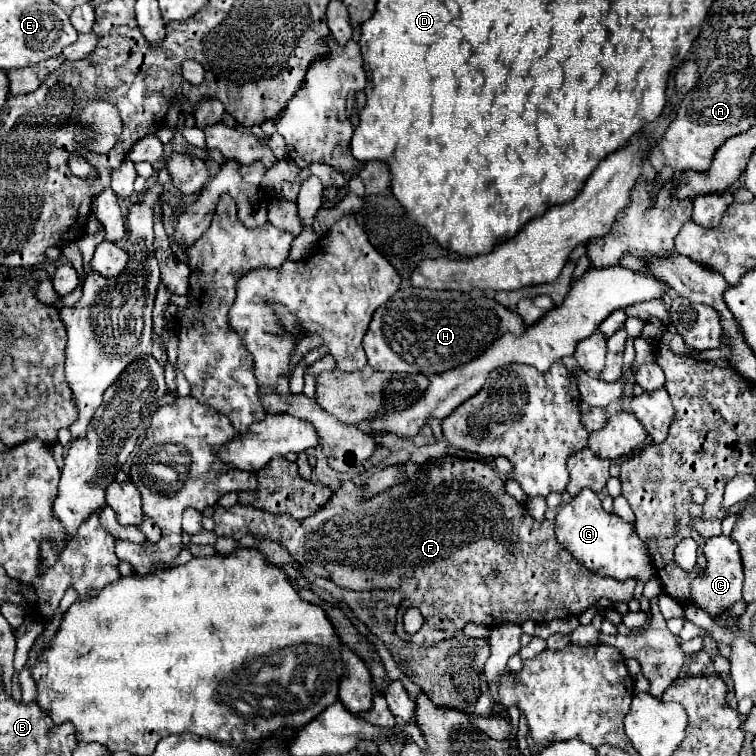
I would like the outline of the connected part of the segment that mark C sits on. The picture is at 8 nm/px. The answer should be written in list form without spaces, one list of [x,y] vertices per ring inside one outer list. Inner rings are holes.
[[[714,536],[706,540],[704,546],[704,556],[706,556],[706,568],[700,576],[696,576],[690,584],[690,596],[692,602],[704,608],[708,614],[716,614],[722,608],[730,608],[732,604],[742,600],[742,582],[744,582],[744,572],[742,572],[742,560],[738,552],[738,544],[728,538],[728,536]]]

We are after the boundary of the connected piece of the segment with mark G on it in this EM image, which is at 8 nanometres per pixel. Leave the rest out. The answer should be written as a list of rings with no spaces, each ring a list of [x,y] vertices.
[[[590,488],[578,492],[576,498],[562,504],[556,514],[556,542],[564,546],[576,560],[580,560],[592,572],[600,576],[612,576],[614,580],[642,580],[648,582],[654,578],[654,566],[648,554],[648,548],[638,538],[632,524],[618,518],[614,512],[606,512],[600,504],[600,498]]]

